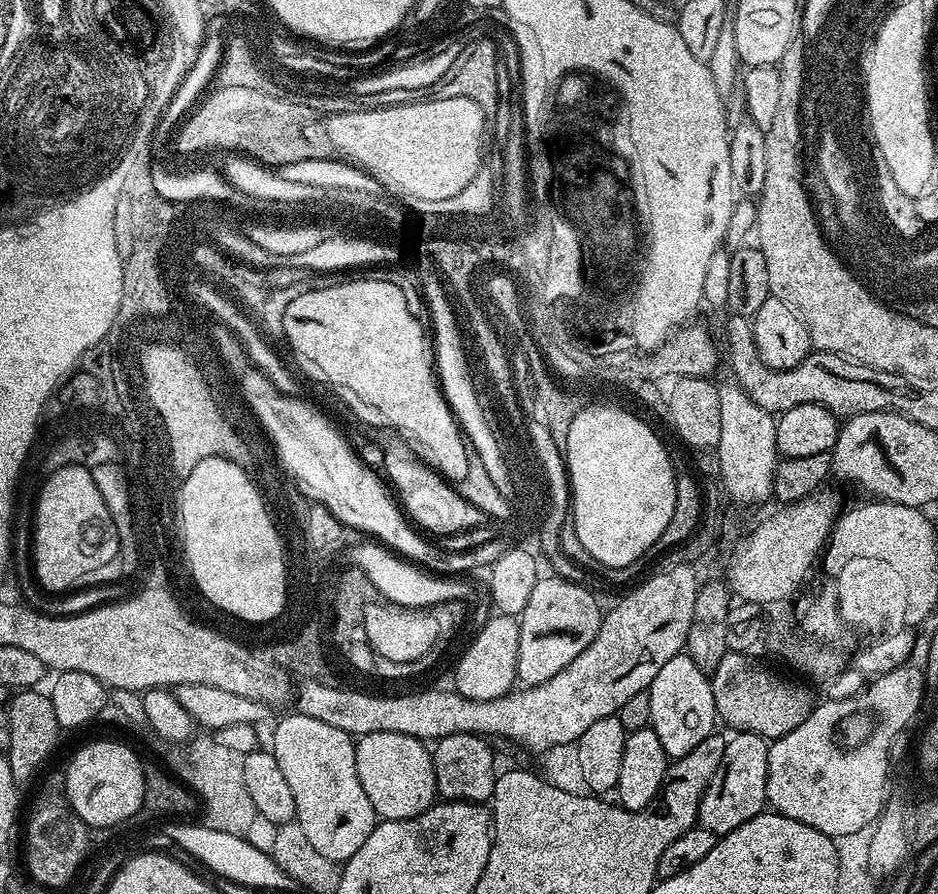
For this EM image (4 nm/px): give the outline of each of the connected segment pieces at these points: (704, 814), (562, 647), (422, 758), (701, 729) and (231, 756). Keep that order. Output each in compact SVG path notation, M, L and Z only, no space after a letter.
M736 732L732 741L724 744L722 762L710 778L710 786L702 794L699 827L710 830L716 837L738 830L742 822L750 822L768 804L768 745L758 734Z
M557 576L537 580L530 602L526 602L518 617L521 638L516 679L521 685L541 684L554 678L554 674L570 666L570 662L594 642L602 619L602 607L596 599L587 588L574 586L574 582L566 582Z
M371 732L359 737L355 745L358 782L362 782L362 790L366 790L366 798L370 798L370 806L374 806L380 820L409 820L420 816L437 803L438 793L432 753L426 747L425 741L415 740L413 736L397 732Z
M687 654L670 658L648 688L650 694L650 727L658 734L662 750L670 758L685 756L702 741L713 735L712 727L718 724L709 673L703 672Z
M210 734L195 735L187 748L186 767L180 776L194 792L200 792L204 804L202 824L212 831L245 837L259 812L247 791L242 769L245 766L244 754L218 744Z

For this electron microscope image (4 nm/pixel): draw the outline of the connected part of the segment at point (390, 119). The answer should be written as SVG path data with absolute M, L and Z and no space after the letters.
M446 98L424 100L421 104L401 102L392 108L374 110L352 110L348 116L339 116L334 121L334 138L342 142L342 147L357 156L352 164L359 166L380 179L388 188L397 188L414 199L438 200L451 198L461 189L465 181L474 178L482 168L480 139L484 136L486 113L470 98Z

